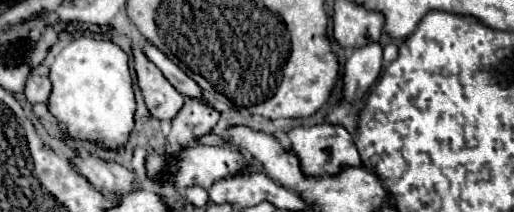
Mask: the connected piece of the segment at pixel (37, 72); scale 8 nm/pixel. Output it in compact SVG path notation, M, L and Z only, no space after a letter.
M45 63L37 65L33 73L29 73L25 83L25 97L29 103L47 103L51 93L51 81L49 81L49 67Z

